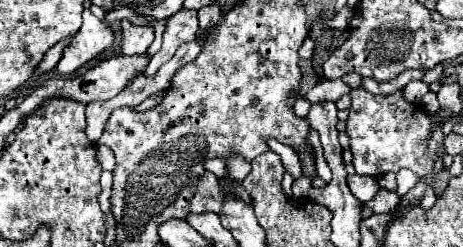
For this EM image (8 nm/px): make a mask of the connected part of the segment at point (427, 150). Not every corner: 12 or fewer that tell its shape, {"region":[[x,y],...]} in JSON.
{"region":[[351,90],[347,134],[357,174],[445,154],[435,116],[403,90]]}

